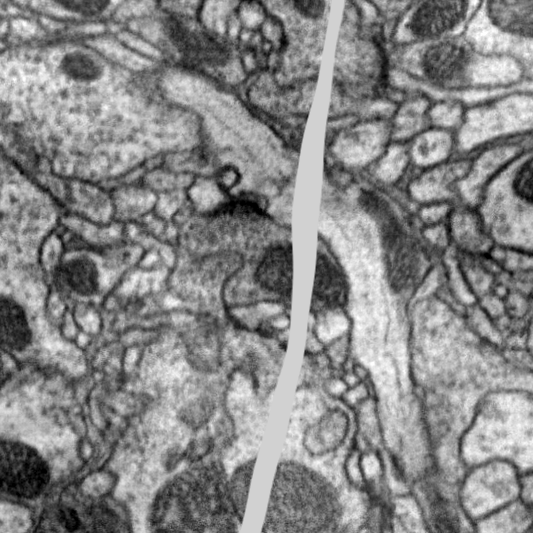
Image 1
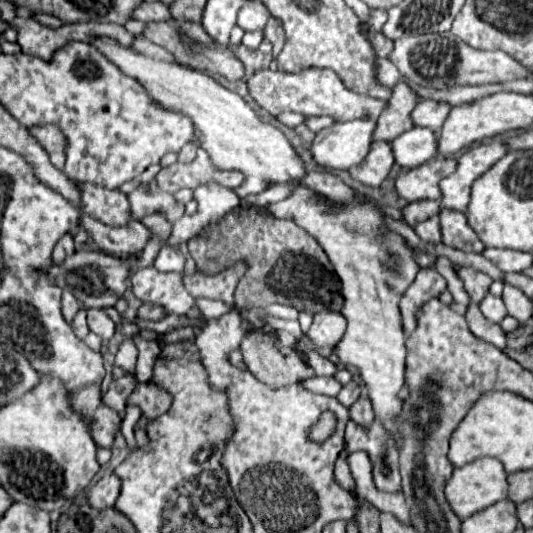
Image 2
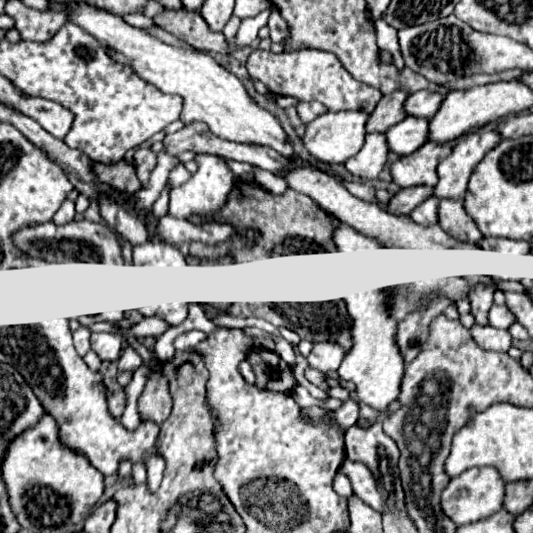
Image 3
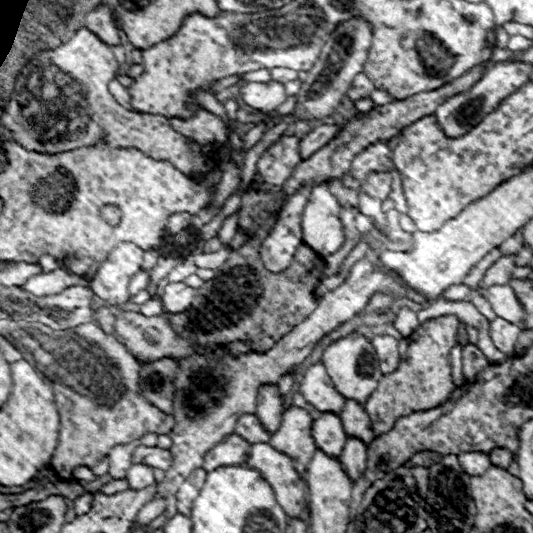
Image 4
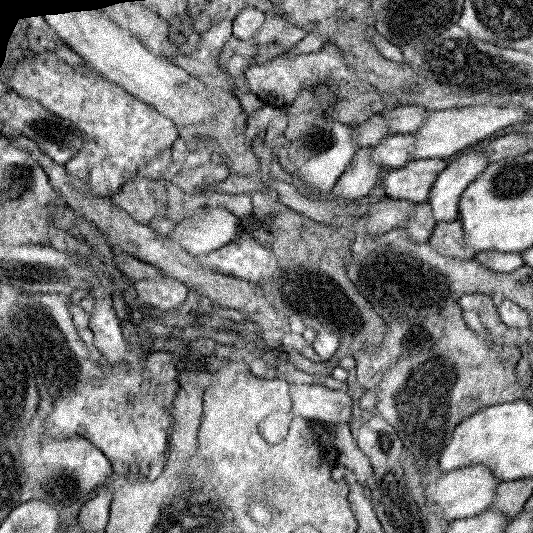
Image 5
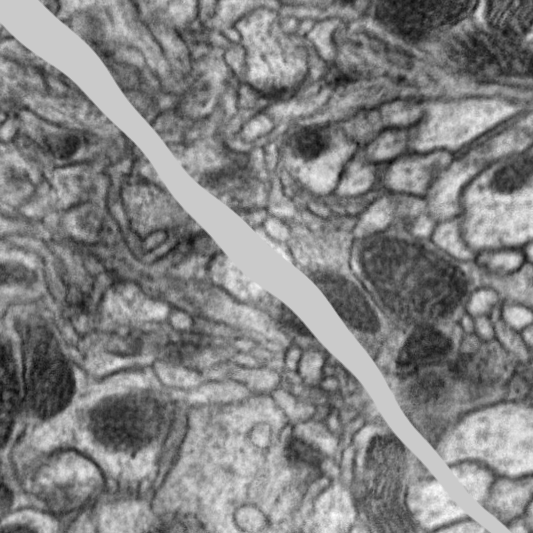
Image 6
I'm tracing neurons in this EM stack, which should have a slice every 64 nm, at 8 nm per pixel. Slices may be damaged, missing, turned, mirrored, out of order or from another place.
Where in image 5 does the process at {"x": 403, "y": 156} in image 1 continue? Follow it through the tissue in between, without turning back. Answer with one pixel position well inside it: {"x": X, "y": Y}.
{"x": 358, "y": 180}

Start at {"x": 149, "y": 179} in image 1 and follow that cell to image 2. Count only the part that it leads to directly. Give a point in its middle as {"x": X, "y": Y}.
{"x": 188, "y": 175}

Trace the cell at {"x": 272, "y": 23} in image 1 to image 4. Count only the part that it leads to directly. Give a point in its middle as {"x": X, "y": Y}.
{"x": 473, "y": 363}

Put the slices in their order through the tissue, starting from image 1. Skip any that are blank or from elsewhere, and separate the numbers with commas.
1, 2, 3, 4, 5, 6

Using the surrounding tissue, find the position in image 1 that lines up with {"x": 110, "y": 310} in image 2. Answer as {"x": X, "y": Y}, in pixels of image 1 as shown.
{"x": 98, "y": 307}

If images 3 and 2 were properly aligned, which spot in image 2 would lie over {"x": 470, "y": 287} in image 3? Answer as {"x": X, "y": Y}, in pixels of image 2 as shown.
{"x": 470, "y": 277}

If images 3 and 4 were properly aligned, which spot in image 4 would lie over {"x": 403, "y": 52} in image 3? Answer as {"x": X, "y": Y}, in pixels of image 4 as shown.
{"x": 409, "y": 466}

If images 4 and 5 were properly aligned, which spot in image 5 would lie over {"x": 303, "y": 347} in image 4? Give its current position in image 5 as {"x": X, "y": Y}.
{"x": 329, "y": 204}

